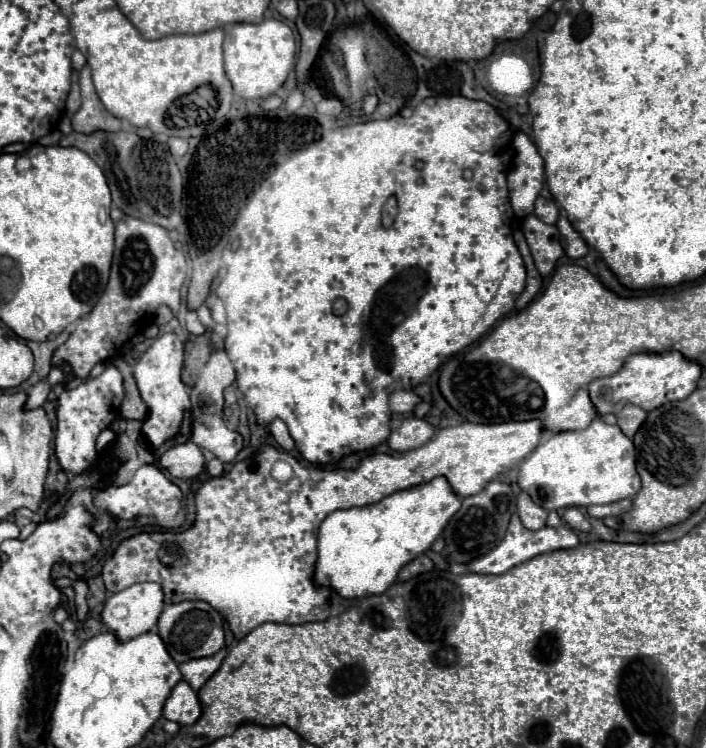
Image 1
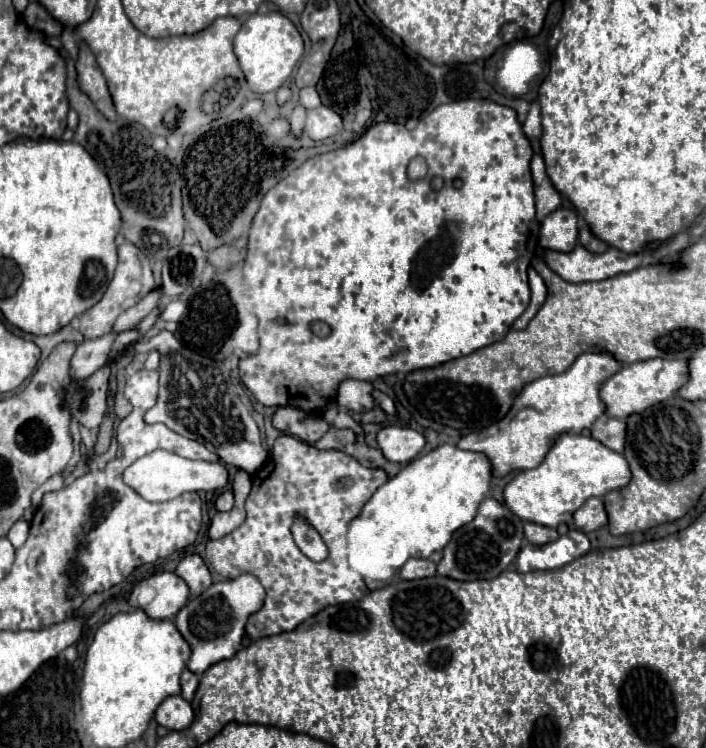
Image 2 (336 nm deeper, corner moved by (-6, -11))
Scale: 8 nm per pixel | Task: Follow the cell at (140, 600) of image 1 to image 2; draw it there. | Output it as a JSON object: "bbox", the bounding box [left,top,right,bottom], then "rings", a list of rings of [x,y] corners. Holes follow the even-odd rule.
{"bbox":[129,571,189,620],"rings":[[[163,571],[154,573],[138,583],[131,592],[129,604],[133,608],[141,608],[153,620],[171,620],[185,606],[187,596],[189,596],[187,584],[179,576],[175,576],[173,572]]]}

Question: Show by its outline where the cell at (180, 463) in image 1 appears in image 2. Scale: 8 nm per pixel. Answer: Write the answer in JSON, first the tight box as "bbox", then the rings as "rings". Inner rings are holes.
{"bbox":[123,450,227,502],"rings":[[[155,450],[143,458],[139,458],[135,464],[131,464],[123,472],[123,482],[131,486],[139,496],[143,496],[149,502],[167,502],[183,492],[215,492],[225,488],[227,484],[227,470],[219,462],[207,462],[207,460],[189,460],[181,458],[167,450]]]}

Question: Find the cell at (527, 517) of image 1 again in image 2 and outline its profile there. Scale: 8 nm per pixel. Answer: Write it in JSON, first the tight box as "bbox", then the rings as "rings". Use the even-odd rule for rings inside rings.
{"bbox":[525,522,559,544],"rings":[[[525,522],[525,538],[531,544],[547,544],[547,542],[557,540],[557,536],[559,534],[555,528],[547,528],[547,526],[541,526],[535,522]]]}

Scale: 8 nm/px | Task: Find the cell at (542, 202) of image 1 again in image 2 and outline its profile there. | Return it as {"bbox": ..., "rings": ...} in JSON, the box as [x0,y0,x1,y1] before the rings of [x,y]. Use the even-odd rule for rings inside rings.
{"bbox":[539,208,577,252],"rings":[[[557,208],[541,222],[539,246],[569,252],[577,244],[577,214],[569,208]]]}

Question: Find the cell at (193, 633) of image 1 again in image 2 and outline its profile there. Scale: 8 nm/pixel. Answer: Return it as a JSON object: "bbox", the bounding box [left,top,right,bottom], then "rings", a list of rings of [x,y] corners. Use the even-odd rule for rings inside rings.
{"bbox":[175,574,265,674],"rings":[[[241,574],[237,580],[227,580],[223,582],[223,592],[221,600],[217,600],[217,594],[207,592],[195,600],[189,600],[179,614],[175,616],[175,626],[181,632],[181,636],[187,640],[191,648],[191,658],[187,662],[187,668],[195,674],[203,674],[211,664],[219,660],[227,660],[233,656],[241,644],[241,638],[245,634],[245,622],[247,616],[257,612],[263,604],[265,590],[261,582],[251,576],[251,574]]]}

